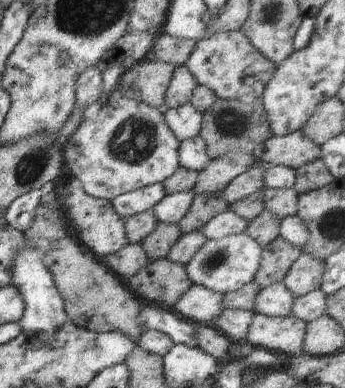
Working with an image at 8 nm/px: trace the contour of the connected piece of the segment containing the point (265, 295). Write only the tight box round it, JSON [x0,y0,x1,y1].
[253,282,294,317]

